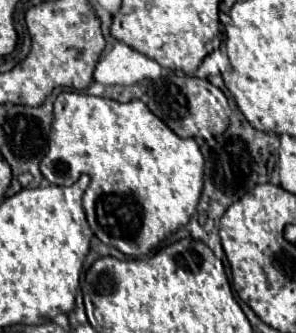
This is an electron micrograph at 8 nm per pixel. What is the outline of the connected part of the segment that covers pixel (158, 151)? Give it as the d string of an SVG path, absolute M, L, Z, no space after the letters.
M61 92L55 100L55 118L53 118L53 130L51 130L51 138L49 138L48 151L43 160L41 160L41 174L55 186L71 186L79 180L81 174L89 174L91 184L83 196L83 208L89 220L89 226L93 230L93 234L109 244L115 246L117 250L121 250L127 256L133 258L141 258L147 256L151 250L155 250L169 234L173 234L177 228L185 226L185 222L189 222L189 218L193 216L193 212L197 210L199 198L203 190L204 177L204 158L199 152L199 146L193 138L179 138L173 130L169 130L141 100L131 100L131 102L117 102L111 98L101 98L101 96L91 96L91 94L79 94L79 92Z

